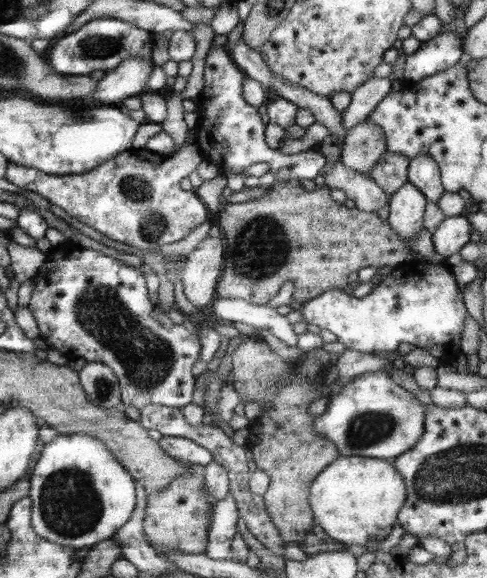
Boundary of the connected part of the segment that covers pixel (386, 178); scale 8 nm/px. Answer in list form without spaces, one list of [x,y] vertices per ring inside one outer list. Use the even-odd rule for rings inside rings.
[[[386,151],[369,176],[386,192],[387,196],[391,196],[408,182],[409,160],[402,154]]]

